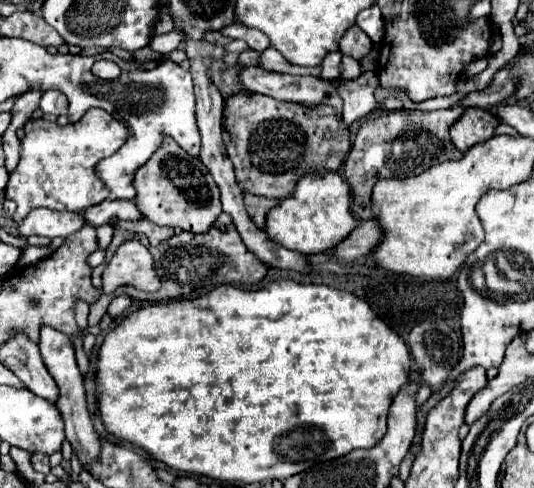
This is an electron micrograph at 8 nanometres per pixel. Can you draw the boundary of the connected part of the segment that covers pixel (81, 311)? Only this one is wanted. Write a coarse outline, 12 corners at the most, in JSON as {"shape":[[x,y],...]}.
{"shape":[[78,299],[75,302],[75,320],[84,330],[88,326],[90,305]]}

